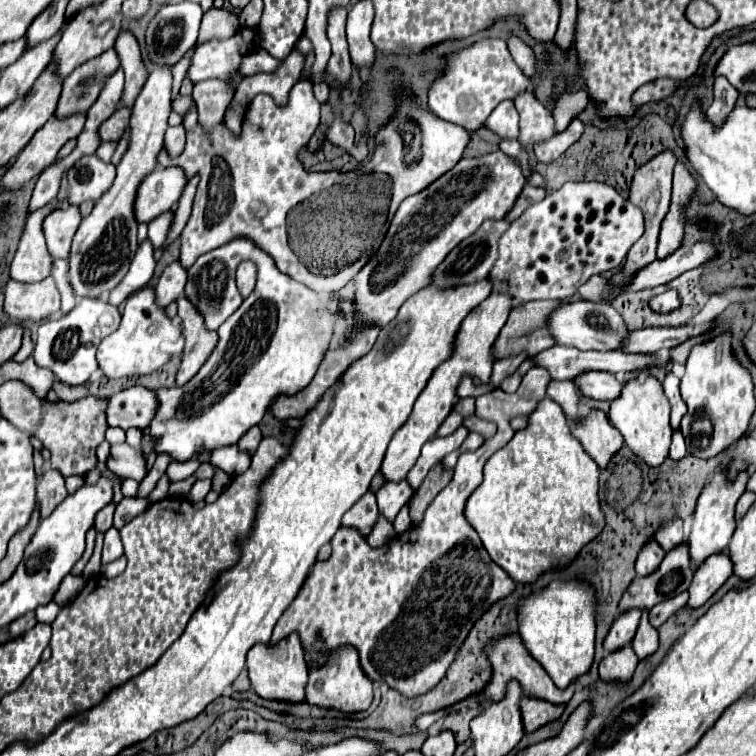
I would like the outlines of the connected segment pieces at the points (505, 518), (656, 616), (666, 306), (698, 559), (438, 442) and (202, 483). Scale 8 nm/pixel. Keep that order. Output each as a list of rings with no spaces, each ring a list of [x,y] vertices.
[[[544,398],[544,400],[540,402],[540,408],[536,408],[536,412],[530,414],[530,424],[528,424],[528,428],[518,430],[518,432],[514,434],[514,438],[506,444],[506,448],[500,448],[500,450],[486,462],[486,466],[484,466],[484,482],[482,482],[482,484],[474,490],[474,494],[468,498],[468,504],[466,504],[464,514],[466,514],[468,522],[474,526],[474,530],[478,532],[478,536],[480,536],[480,540],[482,540],[486,552],[490,554],[490,558],[492,558],[504,572],[508,572],[508,576],[510,576],[516,584],[532,584],[532,582],[538,580],[540,574],[548,572],[550,568],[560,570],[560,568],[566,568],[568,564],[572,564],[572,560],[578,556],[578,552],[602,532],[606,518],[604,518],[604,512],[602,512],[602,508],[600,508],[598,478],[600,478],[600,468],[598,468],[598,464],[584,452],[582,444],[572,436],[572,430],[570,430],[570,426],[568,426],[568,420],[564,420],[564,412],[560,412],[560,406],[558,406],[554,400]]]
[[[682,592],[678,596],[674,596],[672,600],[664,600],[660,604],[656,604],[656,608],[652,608],[648,612],[648,618],[650,618],[650,624],[654,628],[658,628],[660,624],[664,624],[672,614],[676,614],[682,606],[686,606],[686,600],[688,600],[688,592]]]
[[[666,290],[666,292],[662,292],[662,294],[658,294],[658,296],[652,296],[652,298],[648,300],[650,310],[656,312],[656,314],[668,314],[668,312],[680,308],[680,304],[682,304],[682,302],[680,302],[676,290]]]
[[[718,470],[714,474],[714,478],[710,480],[710,484],[702,490],[700,498],[698,498],[698,506],[694,512],[694,524],[692,530],[688,534],[688,552],[690,558],[694,562],[694,566],[698,568],[708,556],[712,554],[720,554],[728,548],[728,542],[734,534],[736,528],[736,520],[734,520],[734,508],[738,502],[738,496],[746,490],[746,482],[748,482],[750,474],[748,472],[740,472],[740,478],[736,478],[734,482],[728,480],[728,476],[724,476],[724,470]]]
[[[458,428],[454,434],[446,436],[446,438],[436,436],[436,438],[428,440],[422,450],[426,452],[426,456],[446,456],[446,454],[458,450],[466,436],[468,436],[468,430],[466,428]]]
[[[210,479],[198,480],[191,488],[188,499],[192,503],[197,503],[205,499],[208,492],[212,489],[212,481]]]

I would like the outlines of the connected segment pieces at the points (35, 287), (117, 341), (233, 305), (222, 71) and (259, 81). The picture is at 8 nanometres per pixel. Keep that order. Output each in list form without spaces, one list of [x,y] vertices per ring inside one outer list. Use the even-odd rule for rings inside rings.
[[[52,276],[36,284],[20,284],[10,280],[6,284],[4,310],[16,320],[44,320],[60,310],[60,292],[55,290]]]
[[[154,290],[134,292],[124,306],[120,328],[106,336],[96,352],[98,368],[106,378],[130,378],[152,374],[162,368],[173,355],[180,353],[184,347],[184,337],[180,332],[178,318],[168,318],[166,310],[158,308],[154,302]]]
[[[232,240],[224,248],[200,256],[194,262],[194,266],[188,270],[184,296],[196,306],[196,310],[204,318],[204,326],[208,330],[218,330],[218,344],[212,350],[210,358],[200,368],[200,372],[188,384],[154,390],[158,400],[158,410],[154,420],[142,432],[144,436],[142,436],[140,452],[144,456],[148,456],[150,452],[168,454],[174,462],[194,460],[200,452],[212,452],[222,446],[236,444],[240,436],[248,432],[248,428],[260,424],[260,420],[264,418],[264,414],[268,412],[268,408],[274,404],[278,396],[294,396],[296,392],[304,390],[312,382],[324,354],[328,352],[330,340],[334,336],[336,320],[340,320],[342,314],[340,292],[332,296],[322,296],[306,288],[304,284],[292,280],[290,276],[284,276],[280,270],[276,270],[272,260],[268,260],[268,256],[264,256],[264,252],[260,252],[254,244],[248,244],[248,240]],[[242,258],[252,260],[258,266],[256,288],[244,302],[234,284],[236,266],[242,262]],[[270,336],[272,336],[272,358],[270,358],[272,362],[268,360]]]
[[[242,28],[232,38],[212,38],[202,44],[196,44],[194,54],[190,58],[190,66],[186,72],[186,78],[196,84],[202,80],[218,78],[230,84],[236,84],[234,72],[242,60],[244,54],[250,52],[258,42],[258,30],[256,28]]]
[[[294,48],[290,52],[290,56],[270,74],[254,74],[244,78],[234,94],[234,100],[238,100],[240,104],[248,104],[248,100],[252,100],[252,96],[256,94],[268,94],[274,98],[274,102],[278,106],[284,106],[288,102],[288,94],[292,90],[292,86],[300,80],[302,76],[302,68],[304,68],[306,56]]]

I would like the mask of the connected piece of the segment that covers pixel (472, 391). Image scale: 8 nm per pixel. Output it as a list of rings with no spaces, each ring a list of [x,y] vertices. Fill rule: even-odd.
[[[462,376],[462,380],[456,386],[456,396],[464,398],[464,396],[474,396],[474,398],[493,391],[495,387],[491,384],[482,384],[476,386],[472,384],[470,376]]]

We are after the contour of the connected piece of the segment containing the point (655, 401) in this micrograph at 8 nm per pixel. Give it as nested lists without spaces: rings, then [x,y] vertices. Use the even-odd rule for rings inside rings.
[[[648,376],[644,384],[630,380],[624,384],[624,392],[620,400],[610,404],[610,422],[620,430],[626,440],[626,446],[640,458],[646,466],[658,468],[668,458],[672,428],[670,428],[670,404],[662,392],[662,384]]]

